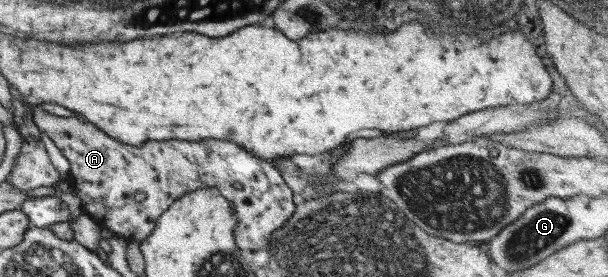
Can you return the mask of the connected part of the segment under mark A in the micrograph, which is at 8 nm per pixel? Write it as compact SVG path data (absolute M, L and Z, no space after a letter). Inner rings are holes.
M38 105L34 106L33 117L40 132L46 133L70 162L70 174L66 183L72 186L72 192L82 200L84 212L94 218L102 228L112 229L114 233L122 235L122 238L126 237L126 217L128 217L128 237L140 242L140 239L146 239L152 233L157 219L178 198L202 188L217 188L220 194L230 202L237 219L234 241L240 249L248 249L251 252L267 249L270 234L281 228L296 211L293 201L294 193L286 185L273 163L262 160L237 145L233 146L233 141L230 139L146 141L142 143L142 146L133 148L114 140L114 137L104 134L98 126L84 119L50 115ZM138 192L144 193L144 201L135 200Z

